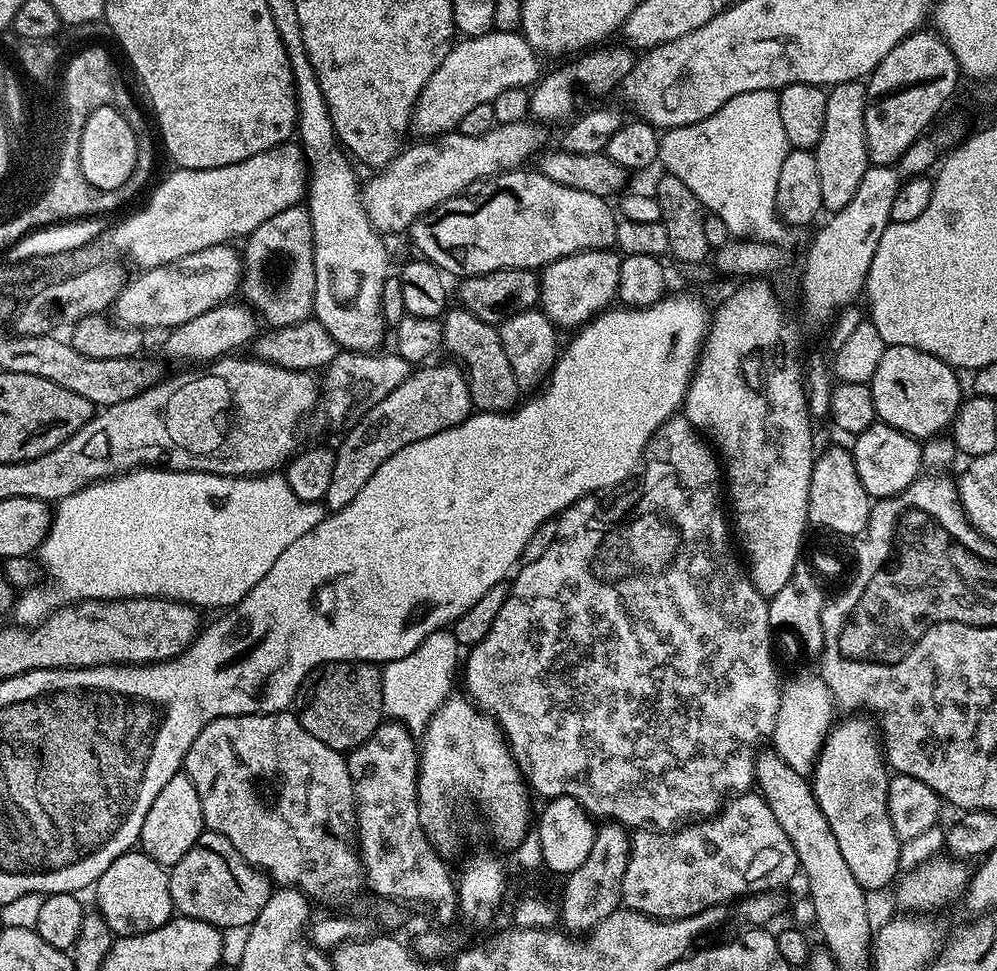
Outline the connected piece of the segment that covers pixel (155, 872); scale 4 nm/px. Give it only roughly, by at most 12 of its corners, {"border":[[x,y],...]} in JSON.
{"border":[[124,852],[95,882],[117,937],[173,919],[165,865]]}

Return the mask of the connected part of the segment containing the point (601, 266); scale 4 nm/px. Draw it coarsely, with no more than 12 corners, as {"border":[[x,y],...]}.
{"border":[[575,252],[539,273],[539,307],[579,329],[617,299],[621,257]]}

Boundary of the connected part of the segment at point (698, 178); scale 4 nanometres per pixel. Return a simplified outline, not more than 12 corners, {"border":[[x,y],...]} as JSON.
{"border":[[754,90],[660,137],[659,163],[728,227],[783,245],[789,150]]}

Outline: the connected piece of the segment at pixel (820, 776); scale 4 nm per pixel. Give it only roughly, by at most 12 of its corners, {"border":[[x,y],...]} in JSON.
{"border":[[835,725],[810,773],[850,874],[901,871],[878,732]]}

